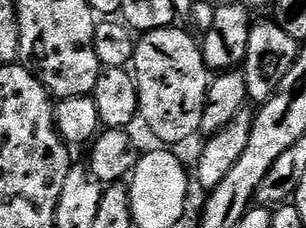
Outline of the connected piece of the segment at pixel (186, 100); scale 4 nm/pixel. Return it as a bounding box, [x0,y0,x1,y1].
[134,27,210,147]

